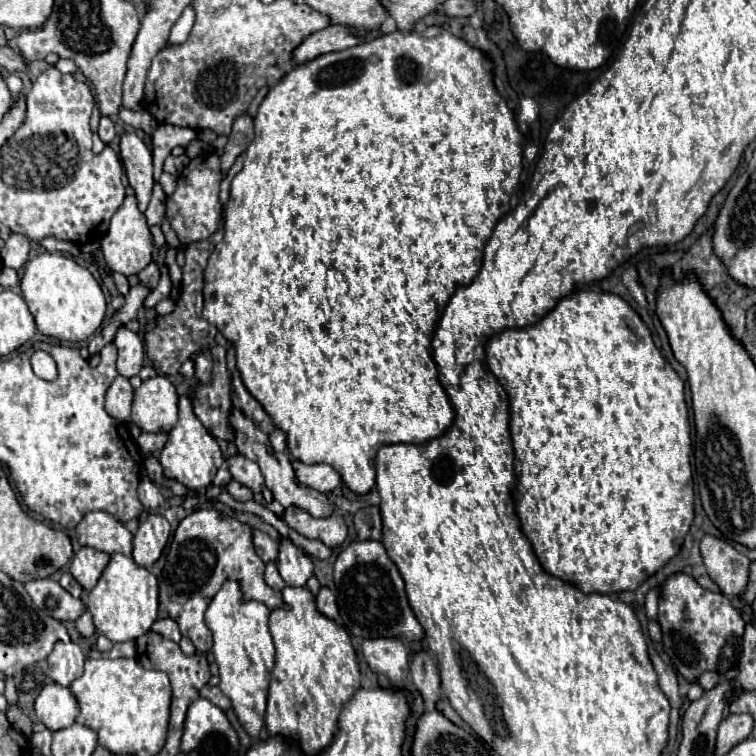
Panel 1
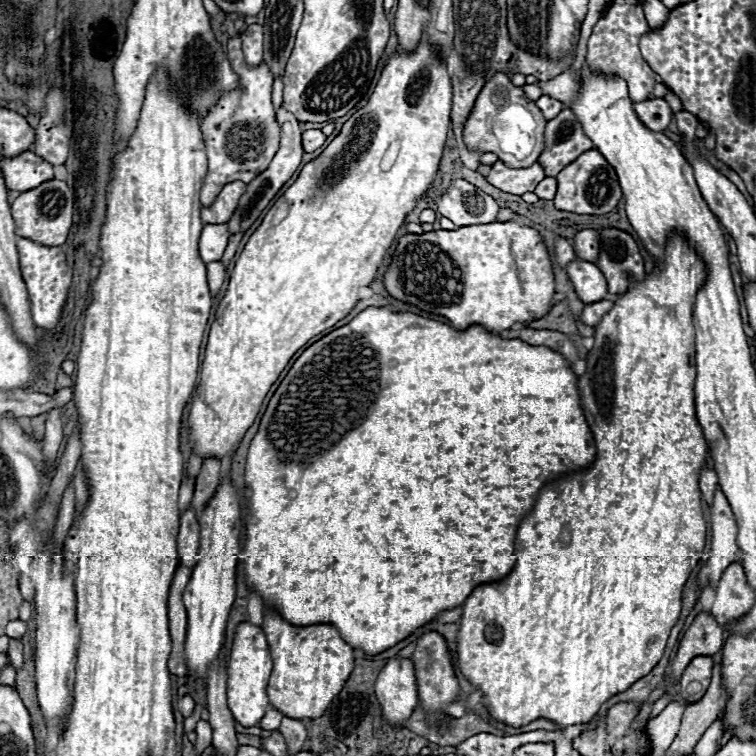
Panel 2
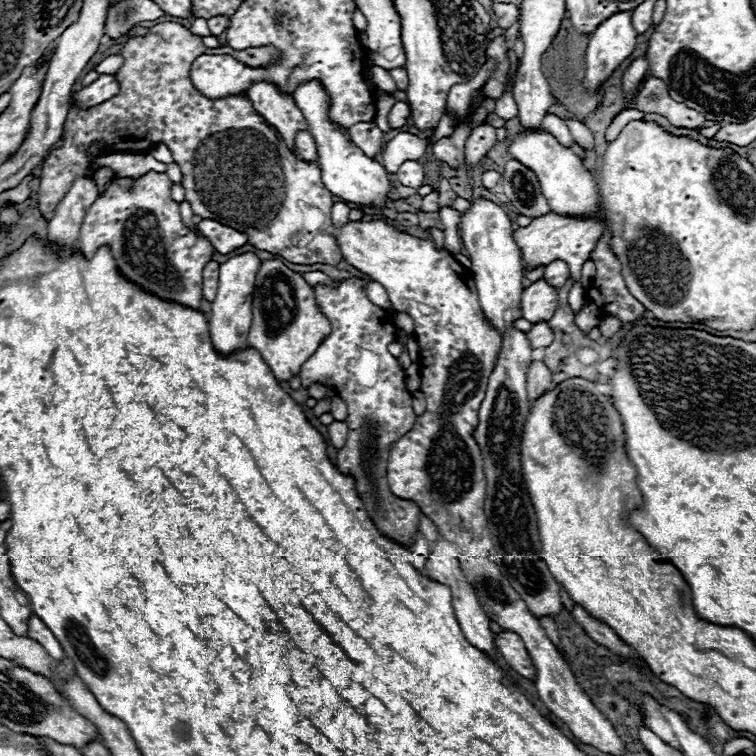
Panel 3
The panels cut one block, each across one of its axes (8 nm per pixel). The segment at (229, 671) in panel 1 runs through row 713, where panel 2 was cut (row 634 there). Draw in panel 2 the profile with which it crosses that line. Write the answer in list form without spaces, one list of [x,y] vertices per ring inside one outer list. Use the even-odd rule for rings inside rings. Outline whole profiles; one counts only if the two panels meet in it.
[[[250,622],[238,624],[230,660],[228,660],[228,706],[236,722],[240,722],[242,726],[256,726],[256,722],[270,708],[268,694],[266,694],[270,672],[272,672],[272,656],[262,628]]]

